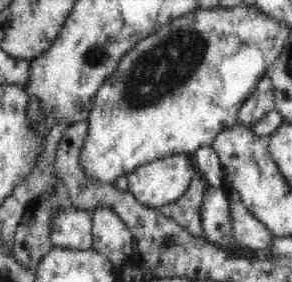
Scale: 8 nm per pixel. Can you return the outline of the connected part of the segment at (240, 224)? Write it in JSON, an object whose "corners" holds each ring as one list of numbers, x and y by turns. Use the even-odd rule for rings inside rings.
{"corners":[[225,187,227,198,230,204,231,227,233,227,233,239,236,246,249,246,251,249,268,249,275,240,261,222,247,210,243,204,240,194,233,187]]}

